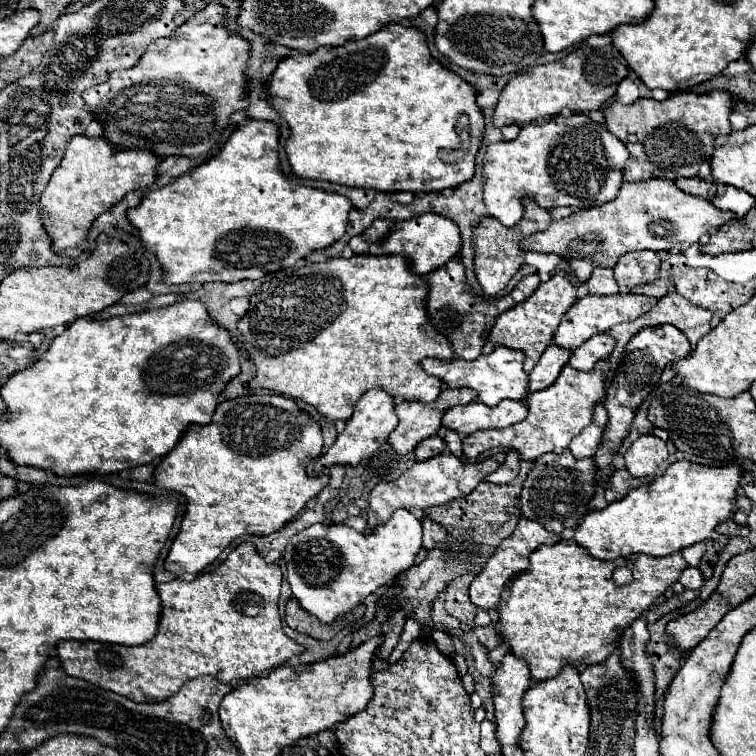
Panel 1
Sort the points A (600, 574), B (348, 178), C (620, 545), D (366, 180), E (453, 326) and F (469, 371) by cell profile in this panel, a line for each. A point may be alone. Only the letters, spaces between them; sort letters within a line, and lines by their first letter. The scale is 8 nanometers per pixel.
A
B D
C
E
F

